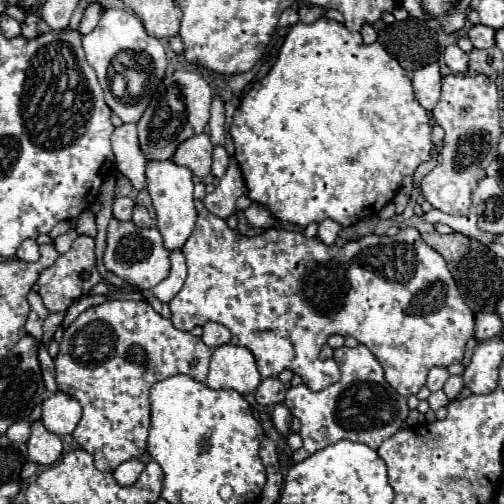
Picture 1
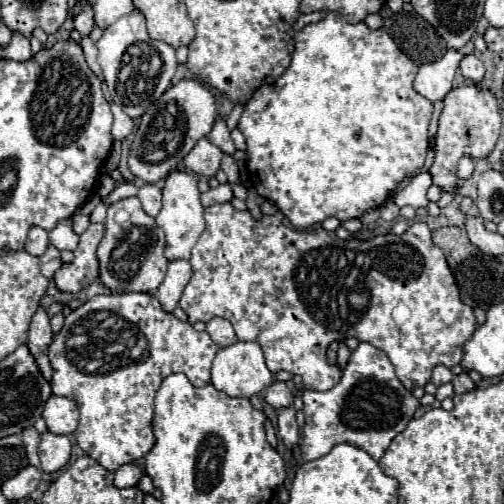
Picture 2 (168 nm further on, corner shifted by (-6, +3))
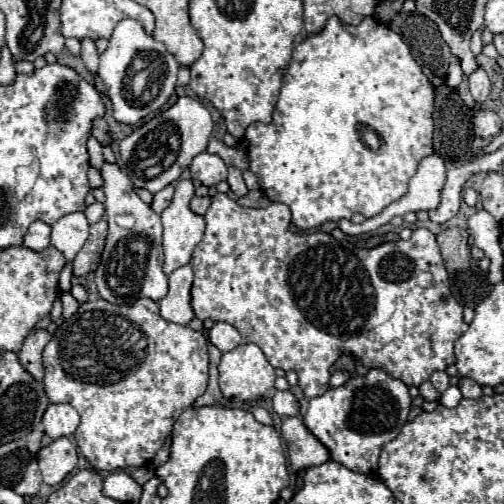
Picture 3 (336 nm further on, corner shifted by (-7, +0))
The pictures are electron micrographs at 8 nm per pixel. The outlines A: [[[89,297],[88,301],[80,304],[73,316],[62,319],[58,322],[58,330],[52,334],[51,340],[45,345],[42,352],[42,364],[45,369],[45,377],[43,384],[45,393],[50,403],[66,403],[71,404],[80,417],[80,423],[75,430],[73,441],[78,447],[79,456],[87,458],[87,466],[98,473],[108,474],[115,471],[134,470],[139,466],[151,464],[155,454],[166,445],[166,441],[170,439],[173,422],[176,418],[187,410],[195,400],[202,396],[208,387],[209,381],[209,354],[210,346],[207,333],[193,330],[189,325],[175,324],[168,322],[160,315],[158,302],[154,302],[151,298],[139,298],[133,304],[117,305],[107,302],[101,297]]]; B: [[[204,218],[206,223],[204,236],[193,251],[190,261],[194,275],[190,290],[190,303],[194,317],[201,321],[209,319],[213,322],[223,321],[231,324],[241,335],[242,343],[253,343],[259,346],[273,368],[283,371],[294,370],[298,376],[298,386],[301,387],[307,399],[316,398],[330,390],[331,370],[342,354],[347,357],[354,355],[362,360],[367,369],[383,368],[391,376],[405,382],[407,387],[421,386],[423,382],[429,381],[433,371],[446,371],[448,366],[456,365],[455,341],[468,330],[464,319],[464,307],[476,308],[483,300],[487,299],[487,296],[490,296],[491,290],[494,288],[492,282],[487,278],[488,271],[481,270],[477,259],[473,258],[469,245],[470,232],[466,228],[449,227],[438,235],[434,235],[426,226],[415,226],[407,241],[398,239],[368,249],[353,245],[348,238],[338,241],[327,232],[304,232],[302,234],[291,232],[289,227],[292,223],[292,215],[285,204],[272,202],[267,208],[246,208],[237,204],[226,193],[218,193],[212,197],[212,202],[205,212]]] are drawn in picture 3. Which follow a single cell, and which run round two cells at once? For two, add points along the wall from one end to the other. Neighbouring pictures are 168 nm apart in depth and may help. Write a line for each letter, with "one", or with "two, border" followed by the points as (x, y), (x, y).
A: one
B: two, border (436, 235), (435, 241), (449, 278), (452, 296), (463, 307)

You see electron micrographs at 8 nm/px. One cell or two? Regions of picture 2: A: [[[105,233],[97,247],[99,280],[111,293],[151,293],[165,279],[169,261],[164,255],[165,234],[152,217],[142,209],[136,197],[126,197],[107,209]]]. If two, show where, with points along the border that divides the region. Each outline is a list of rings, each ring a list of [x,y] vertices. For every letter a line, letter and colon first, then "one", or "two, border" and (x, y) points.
A: one

